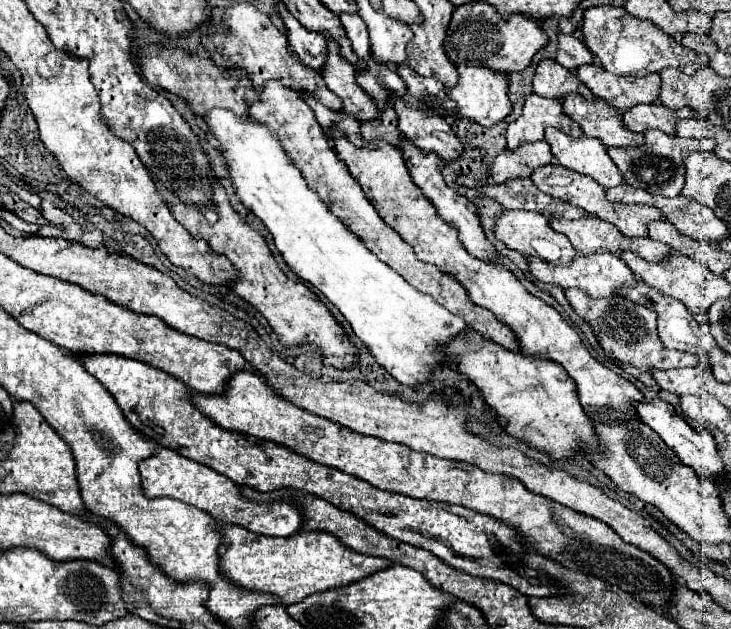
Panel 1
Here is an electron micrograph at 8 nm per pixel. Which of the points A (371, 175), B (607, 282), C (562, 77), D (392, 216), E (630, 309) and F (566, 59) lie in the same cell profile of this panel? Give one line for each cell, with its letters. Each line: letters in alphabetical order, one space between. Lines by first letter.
A D
B
C
E
F

